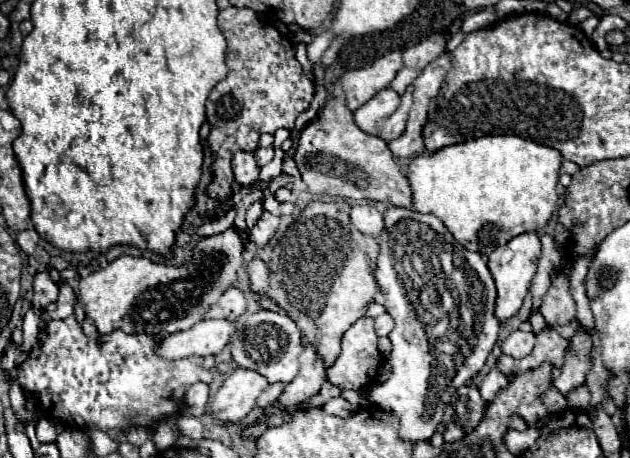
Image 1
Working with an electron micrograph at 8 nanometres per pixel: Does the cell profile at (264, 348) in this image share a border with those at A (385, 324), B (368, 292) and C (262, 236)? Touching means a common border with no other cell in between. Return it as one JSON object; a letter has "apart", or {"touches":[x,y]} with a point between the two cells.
{"A":"apart","B":{"touches":[300,332]},"C":"apart"}

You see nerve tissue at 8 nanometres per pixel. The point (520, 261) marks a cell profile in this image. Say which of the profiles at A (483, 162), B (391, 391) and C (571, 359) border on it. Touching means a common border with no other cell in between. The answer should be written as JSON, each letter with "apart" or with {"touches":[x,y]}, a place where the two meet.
{"A":{"touches":[512,238]},"B":{"touches":[496,291]},"C":"apart"}

